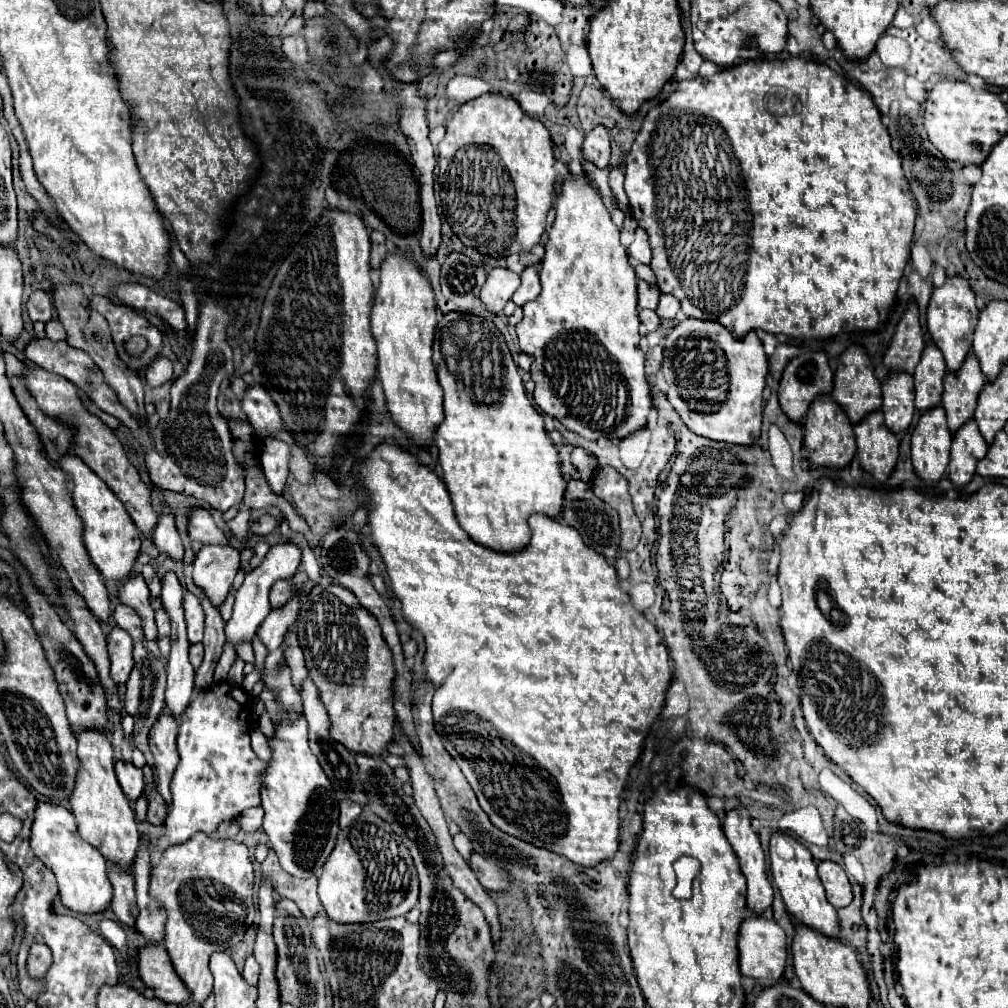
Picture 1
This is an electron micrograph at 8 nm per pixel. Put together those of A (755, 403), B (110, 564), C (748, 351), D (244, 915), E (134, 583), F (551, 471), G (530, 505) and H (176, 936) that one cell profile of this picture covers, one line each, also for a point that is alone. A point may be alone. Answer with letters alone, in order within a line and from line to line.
A C
B
D H
E
F G

